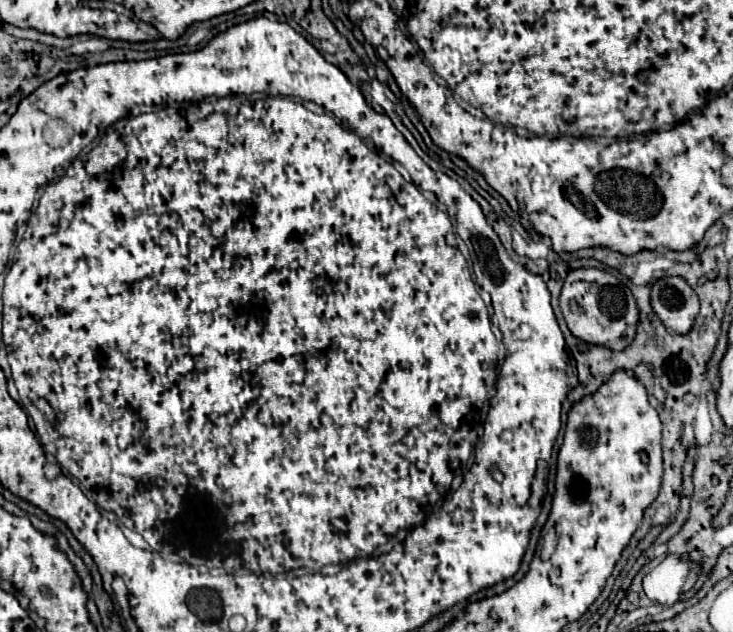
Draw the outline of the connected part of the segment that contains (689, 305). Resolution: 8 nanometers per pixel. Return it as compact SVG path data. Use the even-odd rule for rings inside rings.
M663 277L651 287L651 305L667 331L687 335L699 311L699 297L685 279Z

